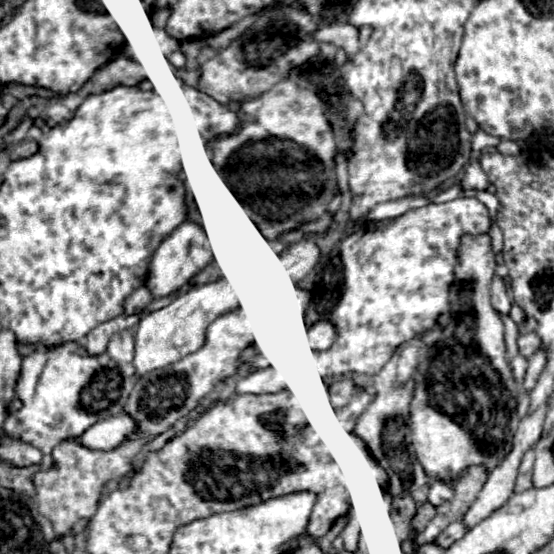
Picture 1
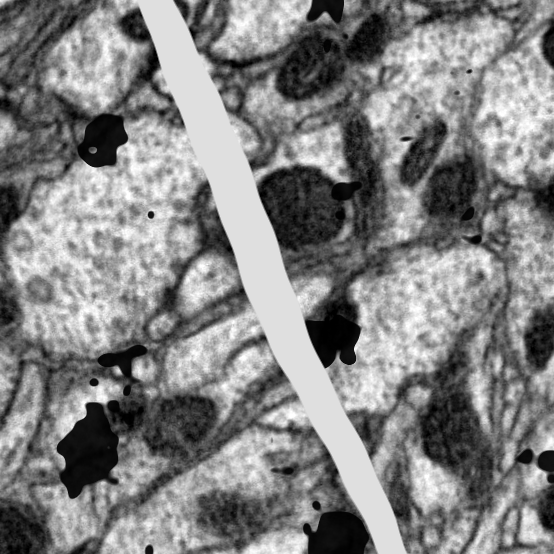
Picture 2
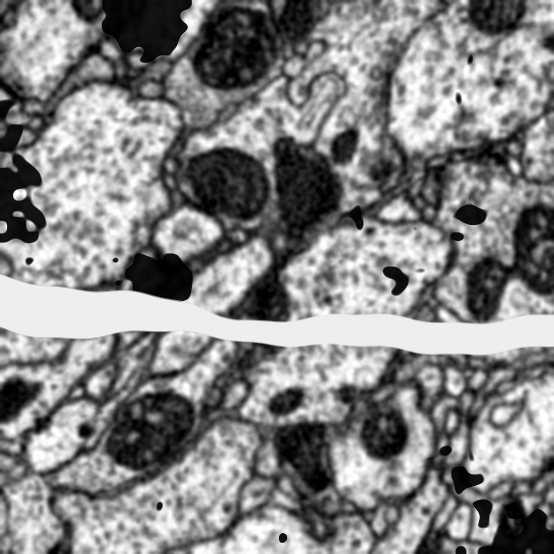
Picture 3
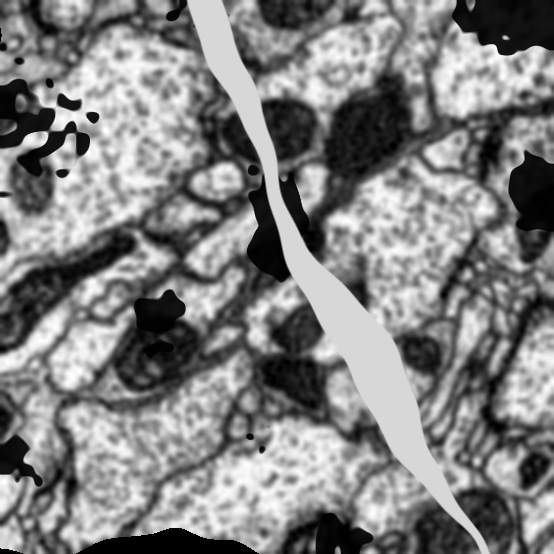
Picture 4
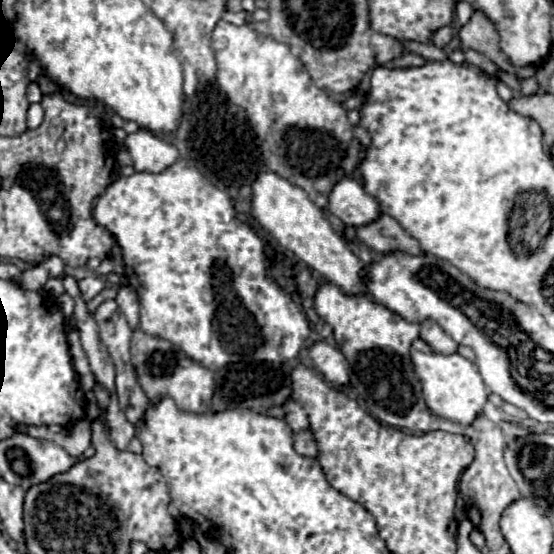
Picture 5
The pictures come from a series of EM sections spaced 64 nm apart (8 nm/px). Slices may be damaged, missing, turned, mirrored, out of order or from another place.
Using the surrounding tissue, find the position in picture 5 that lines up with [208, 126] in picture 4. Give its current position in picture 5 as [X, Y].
[369, 150]

